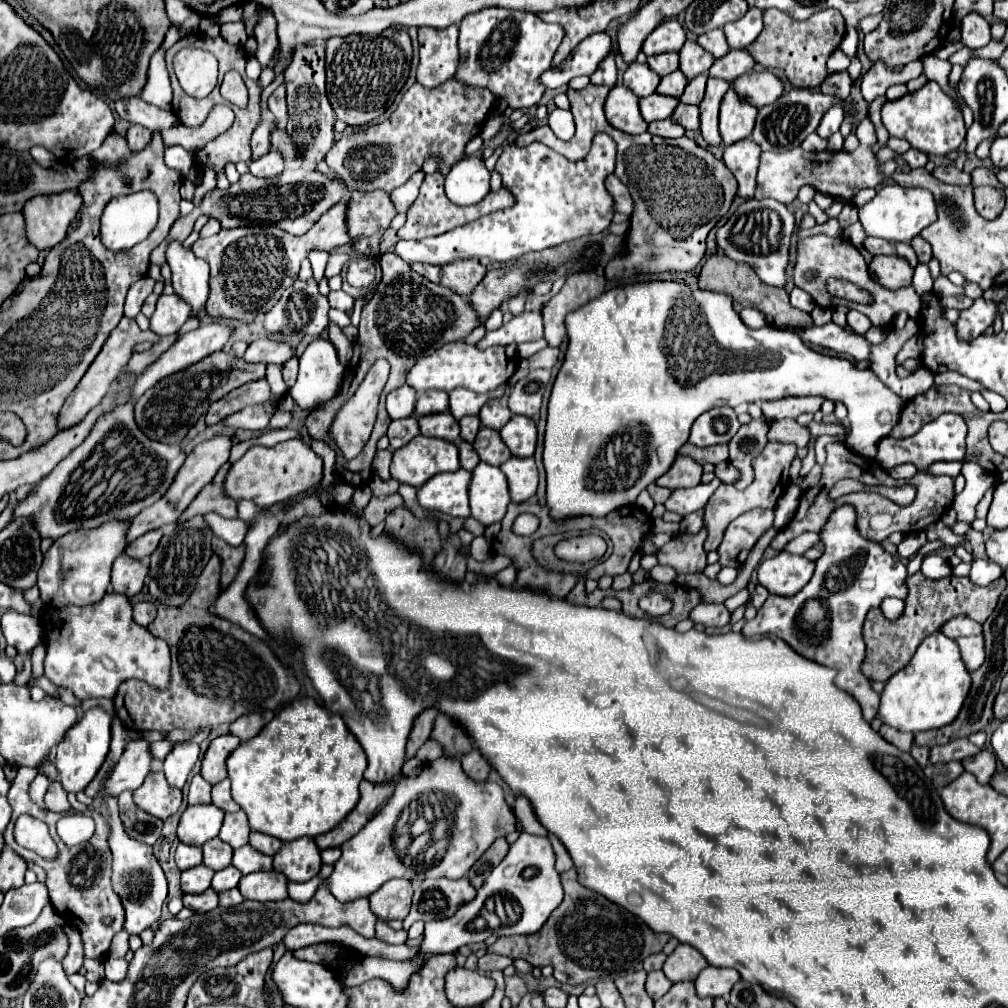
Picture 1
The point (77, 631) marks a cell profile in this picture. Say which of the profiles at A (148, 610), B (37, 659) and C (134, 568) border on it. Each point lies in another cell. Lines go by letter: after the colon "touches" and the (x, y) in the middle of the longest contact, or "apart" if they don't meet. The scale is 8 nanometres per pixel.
A: touches (135, 621)
B: touches (45, 657)
C: touches (119, 594)

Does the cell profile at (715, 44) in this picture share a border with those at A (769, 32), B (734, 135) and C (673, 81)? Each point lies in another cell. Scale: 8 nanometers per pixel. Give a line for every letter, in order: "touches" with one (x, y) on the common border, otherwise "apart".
A: apart
B: apart
C: apart

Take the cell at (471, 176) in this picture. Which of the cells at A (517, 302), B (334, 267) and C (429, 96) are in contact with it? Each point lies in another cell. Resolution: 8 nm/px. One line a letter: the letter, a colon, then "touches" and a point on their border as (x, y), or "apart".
A: apart
B: apart
C: touches (454, 166)

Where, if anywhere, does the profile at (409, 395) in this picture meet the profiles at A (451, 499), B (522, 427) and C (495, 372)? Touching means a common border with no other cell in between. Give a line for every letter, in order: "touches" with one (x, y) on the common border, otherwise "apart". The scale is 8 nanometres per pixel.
A: apart
B: apart
C: touches (412, 387)

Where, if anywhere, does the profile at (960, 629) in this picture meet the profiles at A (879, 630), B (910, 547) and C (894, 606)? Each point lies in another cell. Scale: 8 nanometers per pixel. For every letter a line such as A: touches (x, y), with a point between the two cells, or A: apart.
A: touches (960, 615)
B: apart
C: apart

